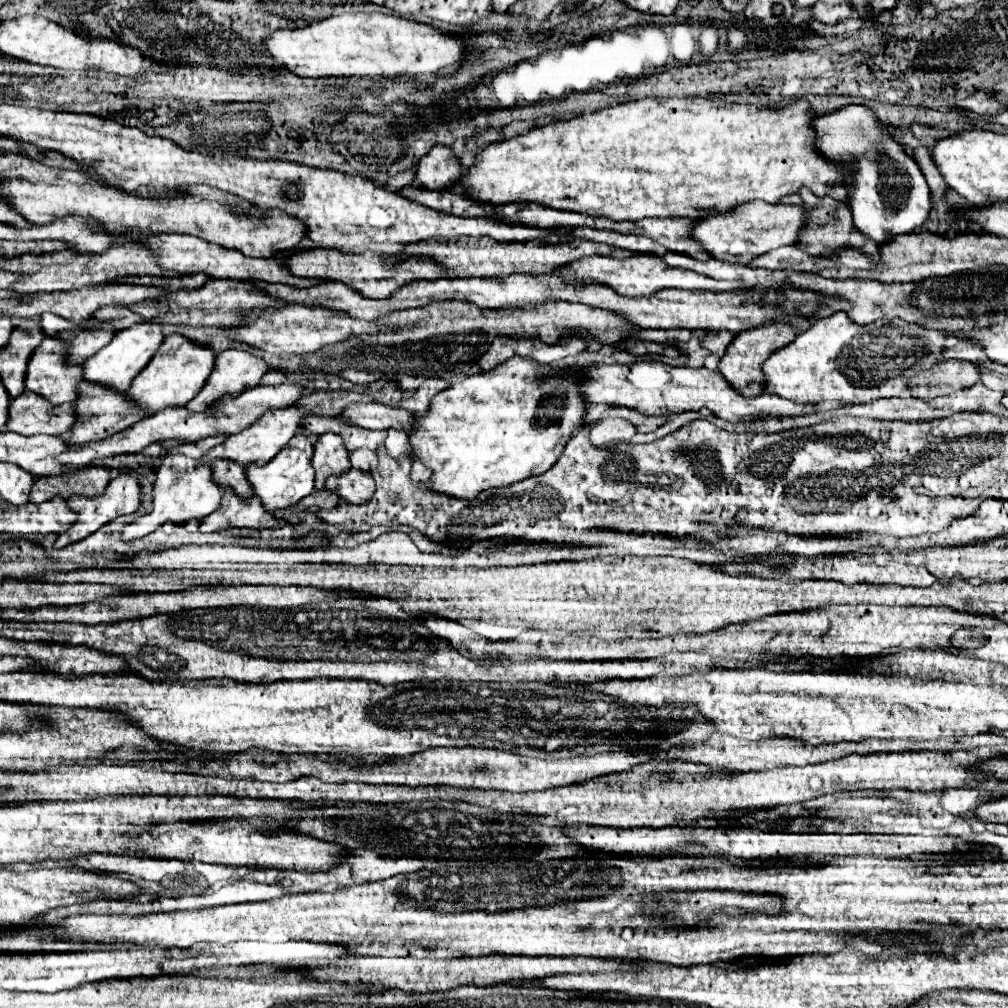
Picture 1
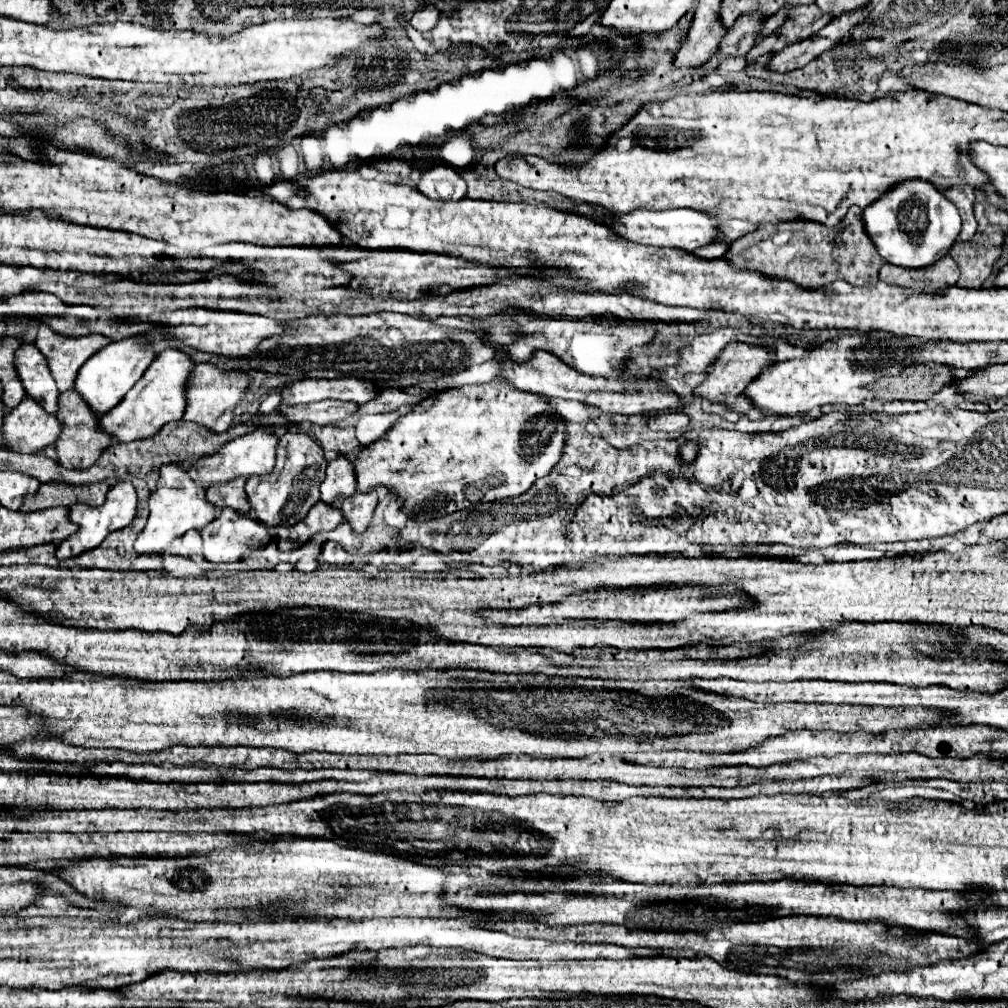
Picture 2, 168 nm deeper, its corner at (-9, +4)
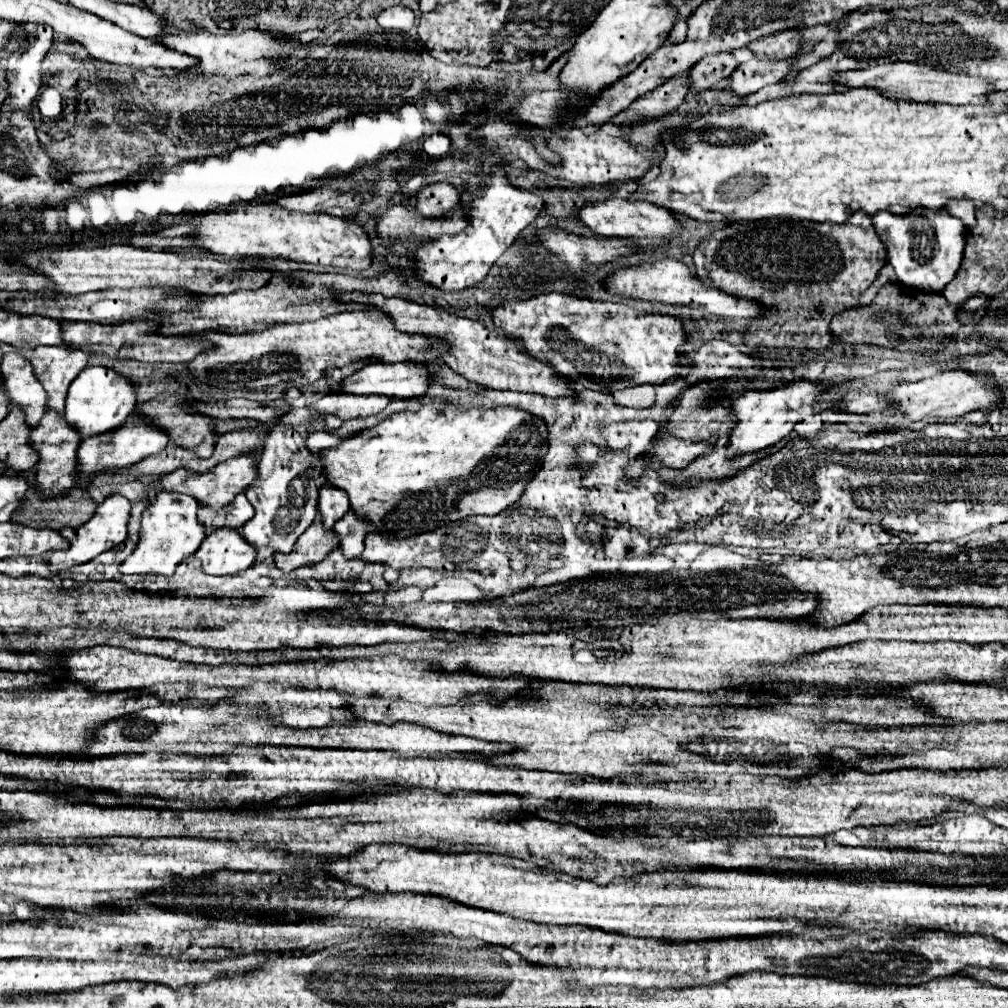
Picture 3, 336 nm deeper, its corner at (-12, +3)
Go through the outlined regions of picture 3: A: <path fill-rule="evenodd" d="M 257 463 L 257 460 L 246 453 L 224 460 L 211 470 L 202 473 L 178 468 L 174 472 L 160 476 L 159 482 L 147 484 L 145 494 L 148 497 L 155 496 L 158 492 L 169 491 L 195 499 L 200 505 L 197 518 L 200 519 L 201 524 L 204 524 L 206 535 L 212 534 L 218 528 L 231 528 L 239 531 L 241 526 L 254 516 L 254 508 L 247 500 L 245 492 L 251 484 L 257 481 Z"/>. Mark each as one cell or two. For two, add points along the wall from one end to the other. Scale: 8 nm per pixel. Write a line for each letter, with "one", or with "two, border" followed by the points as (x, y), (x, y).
A: two, border (244, 493), (241, 492), (230, 503), (217, 510), (213, 510), (205, 505), (200, 506)

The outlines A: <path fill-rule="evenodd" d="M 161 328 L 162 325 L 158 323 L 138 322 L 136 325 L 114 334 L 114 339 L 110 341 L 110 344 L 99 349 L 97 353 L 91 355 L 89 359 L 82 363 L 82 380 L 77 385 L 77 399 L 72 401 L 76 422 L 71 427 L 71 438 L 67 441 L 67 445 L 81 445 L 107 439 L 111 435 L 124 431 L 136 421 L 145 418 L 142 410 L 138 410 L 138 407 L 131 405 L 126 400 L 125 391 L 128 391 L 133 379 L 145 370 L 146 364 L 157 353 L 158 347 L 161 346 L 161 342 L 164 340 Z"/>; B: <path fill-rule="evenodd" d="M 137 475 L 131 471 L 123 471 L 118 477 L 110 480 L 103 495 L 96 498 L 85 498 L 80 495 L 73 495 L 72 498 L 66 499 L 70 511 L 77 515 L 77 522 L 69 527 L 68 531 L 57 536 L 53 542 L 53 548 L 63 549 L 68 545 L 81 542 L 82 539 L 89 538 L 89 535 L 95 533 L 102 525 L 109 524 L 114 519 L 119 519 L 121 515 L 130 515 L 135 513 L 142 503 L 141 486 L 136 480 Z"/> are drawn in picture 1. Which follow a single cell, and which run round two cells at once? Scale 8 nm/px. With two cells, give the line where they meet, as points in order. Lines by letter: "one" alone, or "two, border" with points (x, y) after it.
A: two, border (82, 380), (108, 386), (118, 393), (124, 394)
B: one

